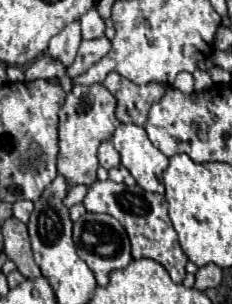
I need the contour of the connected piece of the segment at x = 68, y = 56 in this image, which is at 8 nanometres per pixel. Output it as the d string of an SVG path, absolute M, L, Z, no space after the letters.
M74 20L70 22L60 34L56 34L52 40L50 40L50 46L48 46L48 54L50 56L56 56L64 62L64 66L70 66L72 60L76 58L76 52L78 52L78 46L82 42L82 34L80 34L80 22Z

